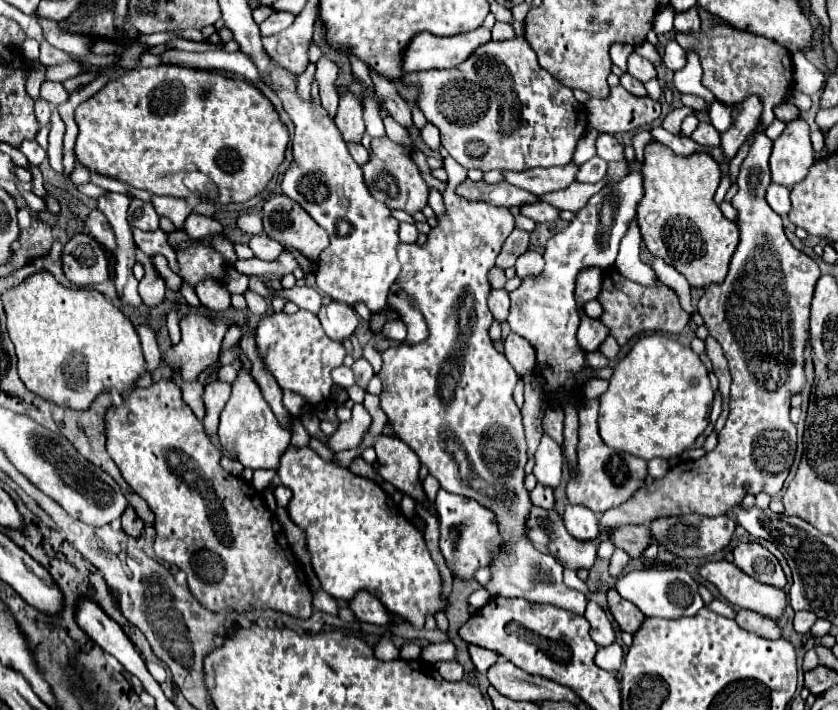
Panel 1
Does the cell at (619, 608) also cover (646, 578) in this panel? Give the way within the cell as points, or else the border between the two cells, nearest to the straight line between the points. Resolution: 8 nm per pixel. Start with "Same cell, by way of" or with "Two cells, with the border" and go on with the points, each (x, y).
Two cells, with the border (614, 588), (623, 599), (633, 603), (644, 616)

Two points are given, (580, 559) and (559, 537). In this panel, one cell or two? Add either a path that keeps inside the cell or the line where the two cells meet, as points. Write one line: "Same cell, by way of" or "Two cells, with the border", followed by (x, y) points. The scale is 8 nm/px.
Same cell, by way of (566, 552)

